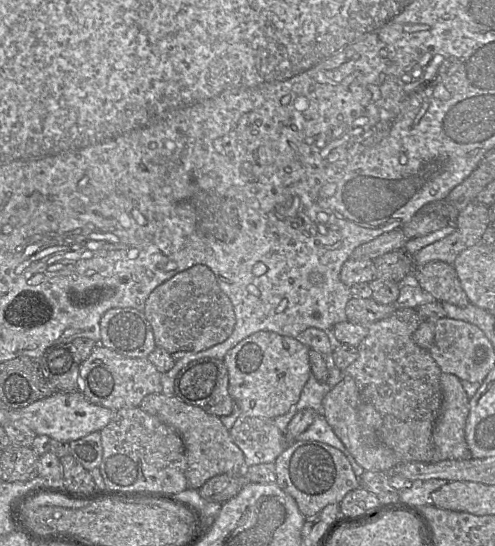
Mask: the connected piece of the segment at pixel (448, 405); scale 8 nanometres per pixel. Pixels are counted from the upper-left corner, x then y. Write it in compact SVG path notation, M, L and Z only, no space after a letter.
M441 373L440 383L443 401L440 416L433 430L433 462L470 459L472 456L465 439L465 426L469 415L470 400L461 384L461 380L455 375Z

